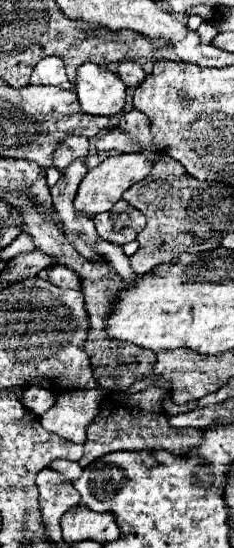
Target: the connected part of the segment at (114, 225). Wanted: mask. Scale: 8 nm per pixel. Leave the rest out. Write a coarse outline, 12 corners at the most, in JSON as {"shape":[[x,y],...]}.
{"shape":[[121,199],[95,215],[101,239],[115,245],[135,241],[145,217]]}

